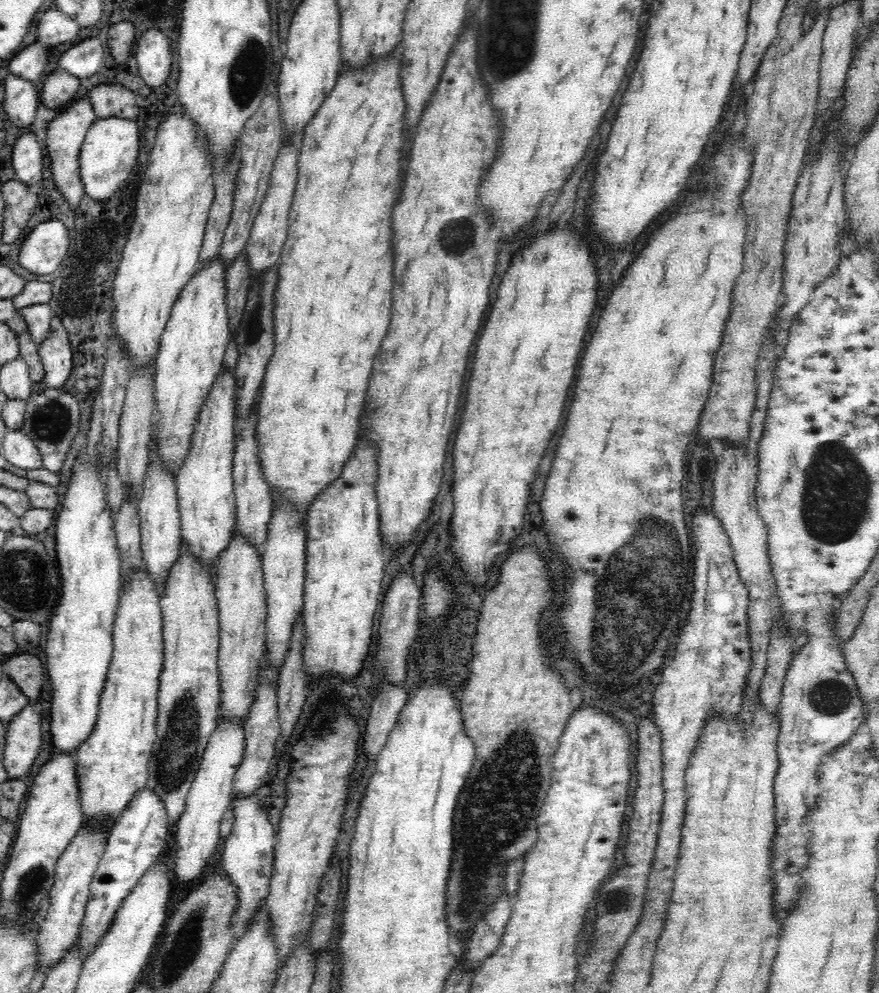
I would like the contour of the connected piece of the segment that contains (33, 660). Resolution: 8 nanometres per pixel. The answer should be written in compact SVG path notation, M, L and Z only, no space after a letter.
M18 654L18 656L6 657L3 661L2 673L10 675L29 701L36 701L42 692L44 669L40 658L32 654Z

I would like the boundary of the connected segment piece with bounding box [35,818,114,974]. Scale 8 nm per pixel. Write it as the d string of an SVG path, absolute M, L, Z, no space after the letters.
M106 818L104 824L98 826L82 823L70 845L57 859L49 906L46 908L44 922L39 924L35 936L35 946L38 946L38 970L44 970L44 974L48 974L64 958L64 954L67 954L79 936L93 874L102 858L112 826L114 822L111 822L111 818Z

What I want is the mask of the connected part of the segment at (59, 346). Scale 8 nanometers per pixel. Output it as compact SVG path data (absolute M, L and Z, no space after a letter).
M53 317L48 338L39 344L38 354L44 365L44 383L50 388L60 389L72 372L72 347L60 318Z

